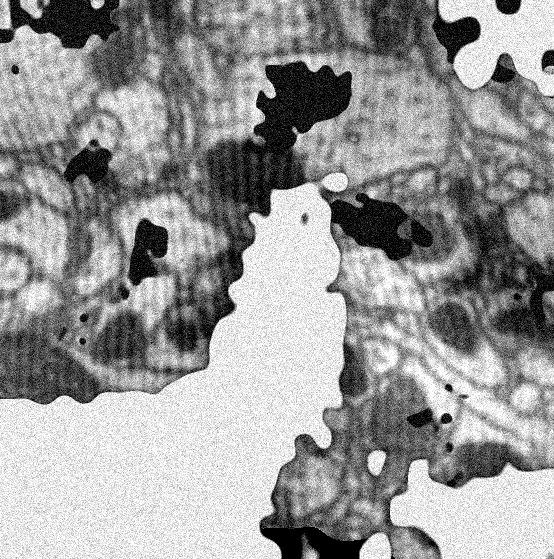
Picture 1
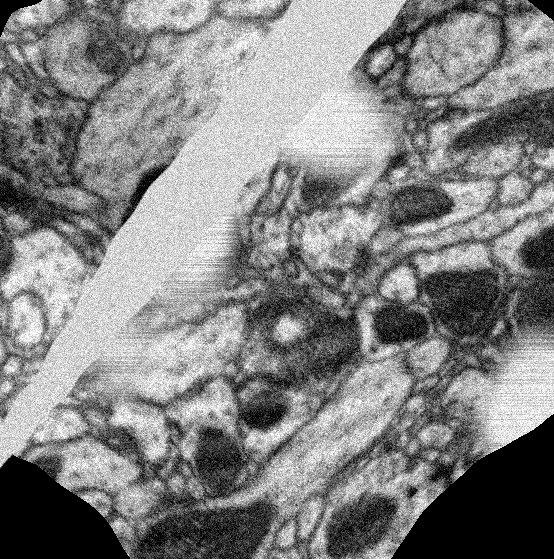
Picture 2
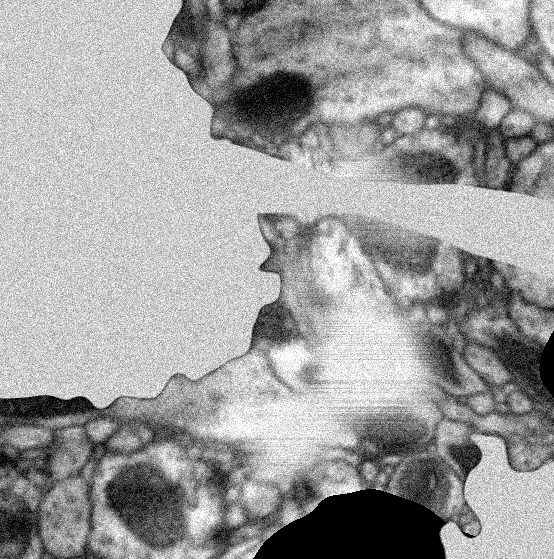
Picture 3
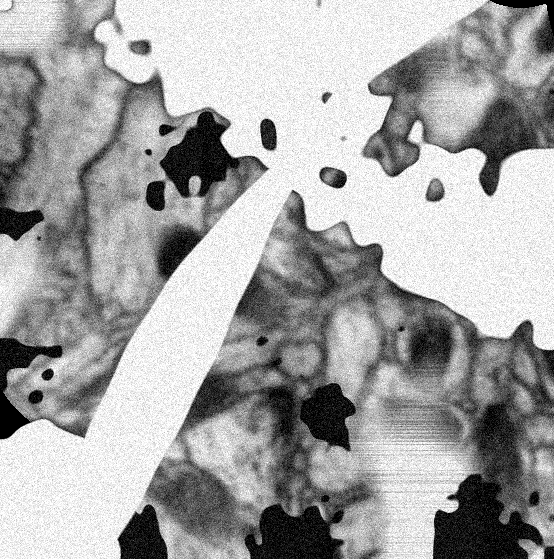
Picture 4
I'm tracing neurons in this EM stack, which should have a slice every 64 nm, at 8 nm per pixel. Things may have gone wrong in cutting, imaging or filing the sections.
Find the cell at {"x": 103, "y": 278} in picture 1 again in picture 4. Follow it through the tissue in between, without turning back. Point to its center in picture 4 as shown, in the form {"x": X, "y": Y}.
{"x": 327, "y": 465}

